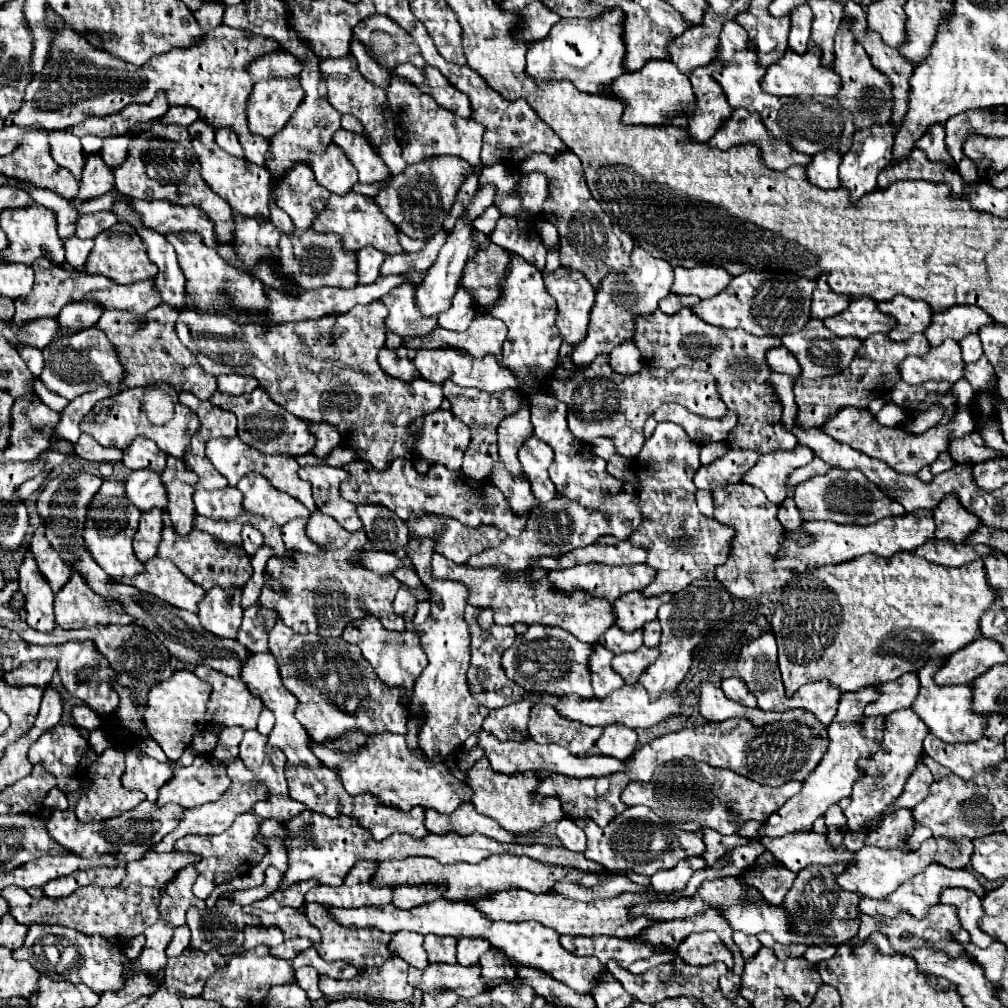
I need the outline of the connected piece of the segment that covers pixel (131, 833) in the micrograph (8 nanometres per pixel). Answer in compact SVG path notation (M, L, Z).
M143 801L131 811L125 811L121 817L115 819L115 825L109 823L81 823L71 809L67 811L53 811L53 815L47 819L47 831L49 835L61 843L65 849L73 851L75 855L87 857L87 859L97 859L101 855L117 855L123 861L131 859L141 859L147 851L151 851L167 833L171 833L177 823L181 821L181 815L185 813L185 807L177 805L153 805L149 801Z

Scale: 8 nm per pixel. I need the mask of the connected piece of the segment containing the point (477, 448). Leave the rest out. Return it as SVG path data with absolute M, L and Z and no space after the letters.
M441 383L443 385L443 395L445 399L449 399L451 403L451 411L455 417L459 417L463 423L469 425L471 429L471 443L465 451L463 457L463 471L467 477L471 479L487 479L491 465L495 461L499 461L499 453L497 453L497 427L501 423L501 419L505 419L507 415L515 413L521 409L521 399L519 393L507 389L503 393L485 393L485 391L477 391L477 389L463 389L463 387L455 387L453 383Z

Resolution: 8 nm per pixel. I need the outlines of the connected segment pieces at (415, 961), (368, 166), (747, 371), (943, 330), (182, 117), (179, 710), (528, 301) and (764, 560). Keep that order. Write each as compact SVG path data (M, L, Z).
M397 931L391 937L389 943L389 951L401 959L405 959L409 965L423 969L429 961L427 961L427 953L423 949L423 937L411 931Z
M339 129L333 135L333 143L345 151L347 159L357 169L359 183L377 183L377 181L389 179L389 175L391 175L389 167L385 167L385 163L381 163L381 157L377 153L373 153L373 149L365 141L365 137Z
M657 309L647 317L637 317L633 343L639 347L649 365L665 369L695 365L705 371L709 369L709 373L717 379L717 393L721 395L721 401L738 416L737 425L729 435L731 447L765 455L777 449L793 449L797 445L795 435L781 427L781 403L773 399L773 391L765 389L771 367L763 357L769 349L781 345L779 337L755 337L741 329L713 327L701 321L691 309L681 309L675 315L667 315Z
M955 305L933 315L933 323L925 329L925 337L929 339L931 347L937 347L947 337L961 341L963 337L977 333L981 325L989 323L993 323L993 319L985 315L985 311L981 311L979 307Z
M171 107L167 115L159 119L159 123L187 127L189 123L195 123L197 119L199 119L199 111L193 111L193 107Z
M177 671L169 681L155 685L147 695L147 705L143 713L143 725L145 731L153 741L159 743L159 747L165 751L169 759L179 759L183 751L191 745L191 739L203 731L207 719L207 701L211 695L209 683L201 681L191 671Z
M513 255L513 263L509 267L509 275L505 279L505 289L501 301L491 307L489 311L493 317L501 319L509 333L507 341L503 345L503 363L507 369L515 373L515 377L521 381L523 389L537 389L539 383L531 383L531 377L527 373L529 367L537 367L541 375L547 375L557 367L559 359L559 347L561 337L557 335L555 317L557 317L557 303L553 303L553 297L545 291L541 271L533 267L531 263L525 263L525 259Z
M745 483L719 487L717 491L711 491L711 495L715 503L713 519L717 519L723 525L731 525L737 531L727 563L717 567L717 579L725 585L725 589L731 595L743 599L743 597L771 593L775 589L785 587L787 581L793 579L797 573L773 569L775 555L779 551L779 537L783 535L783 527L777 519L779 507L767 501L761 489Z

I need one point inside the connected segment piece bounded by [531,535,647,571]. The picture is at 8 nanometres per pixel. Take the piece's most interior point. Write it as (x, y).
(609, 551)

